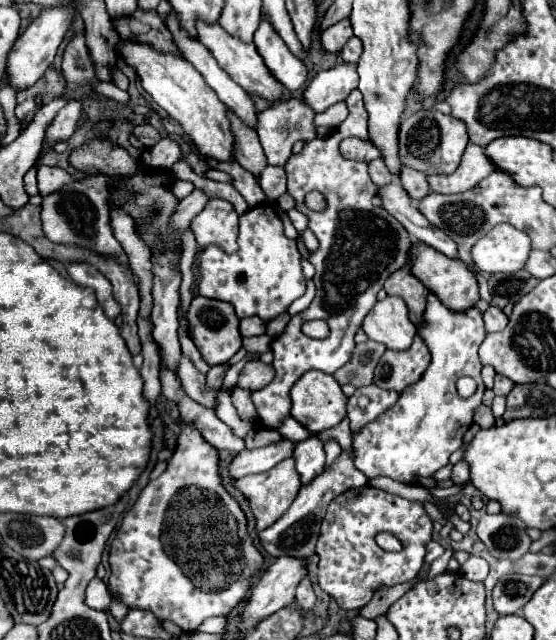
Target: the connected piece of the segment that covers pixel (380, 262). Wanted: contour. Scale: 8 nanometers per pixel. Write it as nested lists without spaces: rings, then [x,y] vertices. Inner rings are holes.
[[[359,90],[349,94],[347,106],[349,116],[341,126],[337,126],[325,140],[317,138],[307,142],[303,150],[299,154],[291,154],[285,164],[287,192],[295,198],[295,208],[309,218],[309,228],[319,240],[319,250],[311,252],[309,258],[315,266],[313,282],[317,286],[317,294],[311,306],[295,314],[283,334],[271,342],[271,350],[275,354],[275,378],[265,388],[251,394],[257,406],[259,422],[269,430],[277,428],[279,422],[289,416],[289,390],[303,372],[321,370],[333,374],[351,358],[355,332],[361,328],[363,318],[377,302],[377,292],[383,288],[385,280],[407,264],[407,252],[411,248],[411,238],[405,228],[389,212],[375,208],[371,202],[377,186],[369,178],[369,162],[347,160],[339,152],[341,140],[349,136],[371,142],[371,136],[367,136],[367,110]],[[311,190],[319,190],[327,198],[327,208],[323,212],[311,212],[303,204],[305,194]],[[313,318],[323,318],[329,324],[331,334],[325,340],[313,340],[301,332],[303,322]]]

